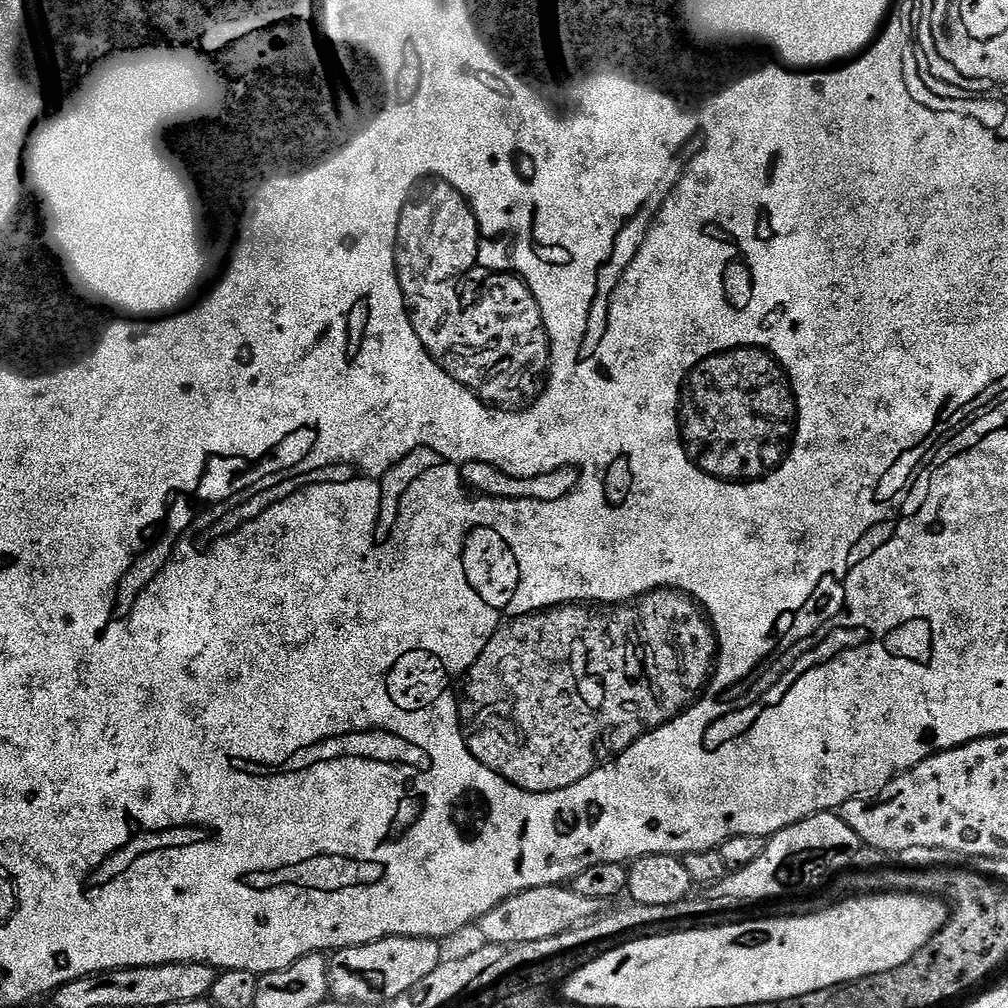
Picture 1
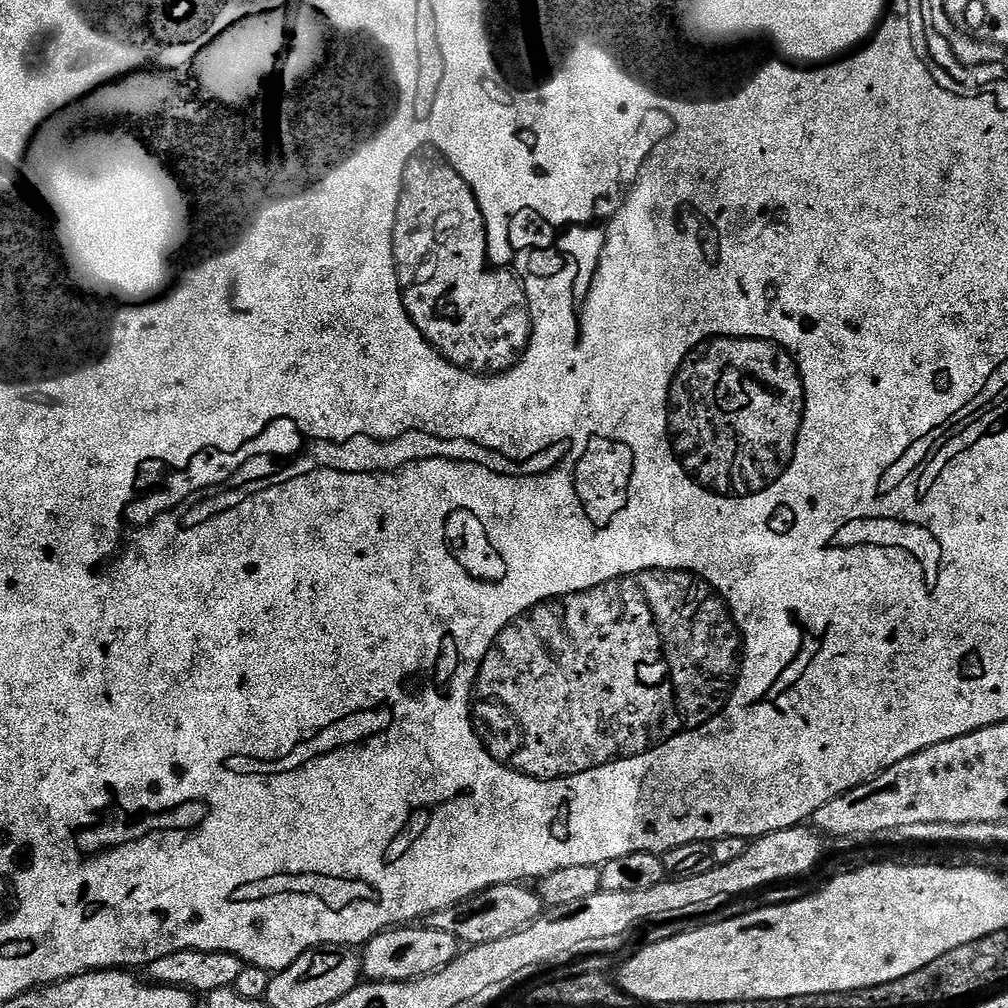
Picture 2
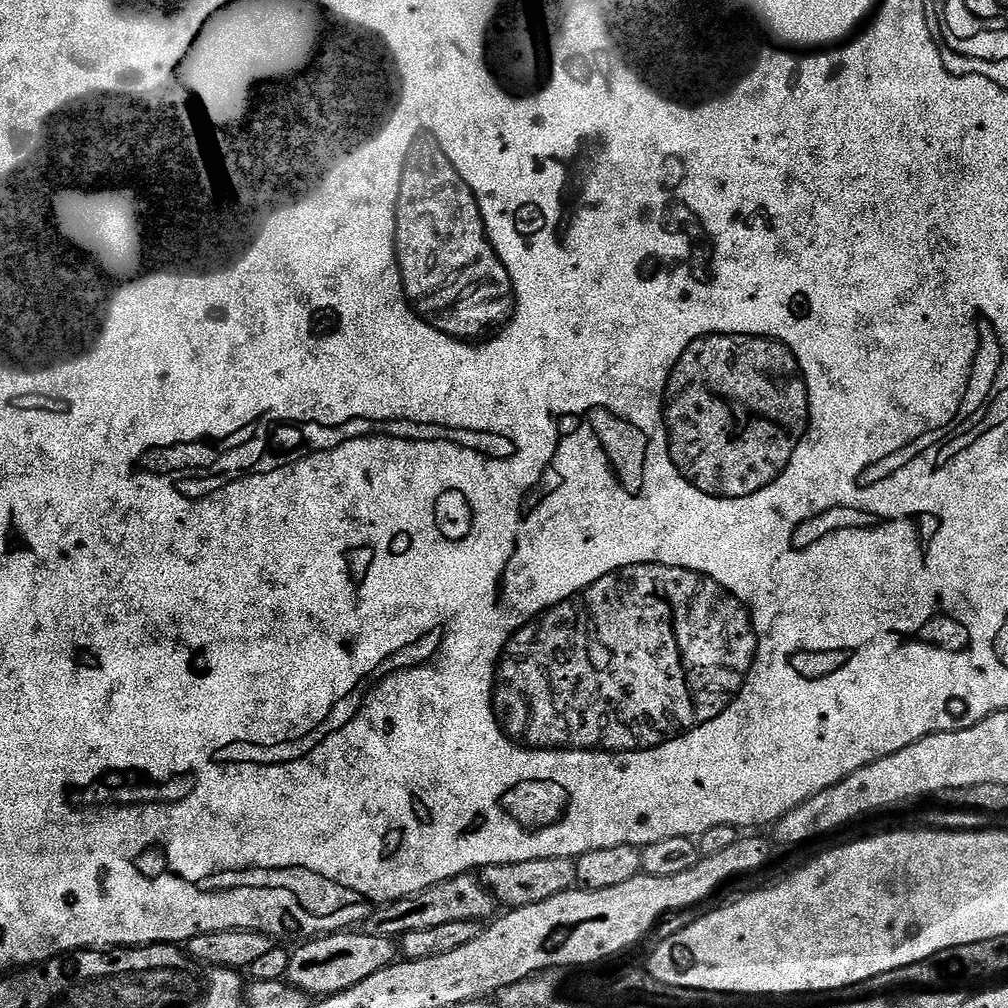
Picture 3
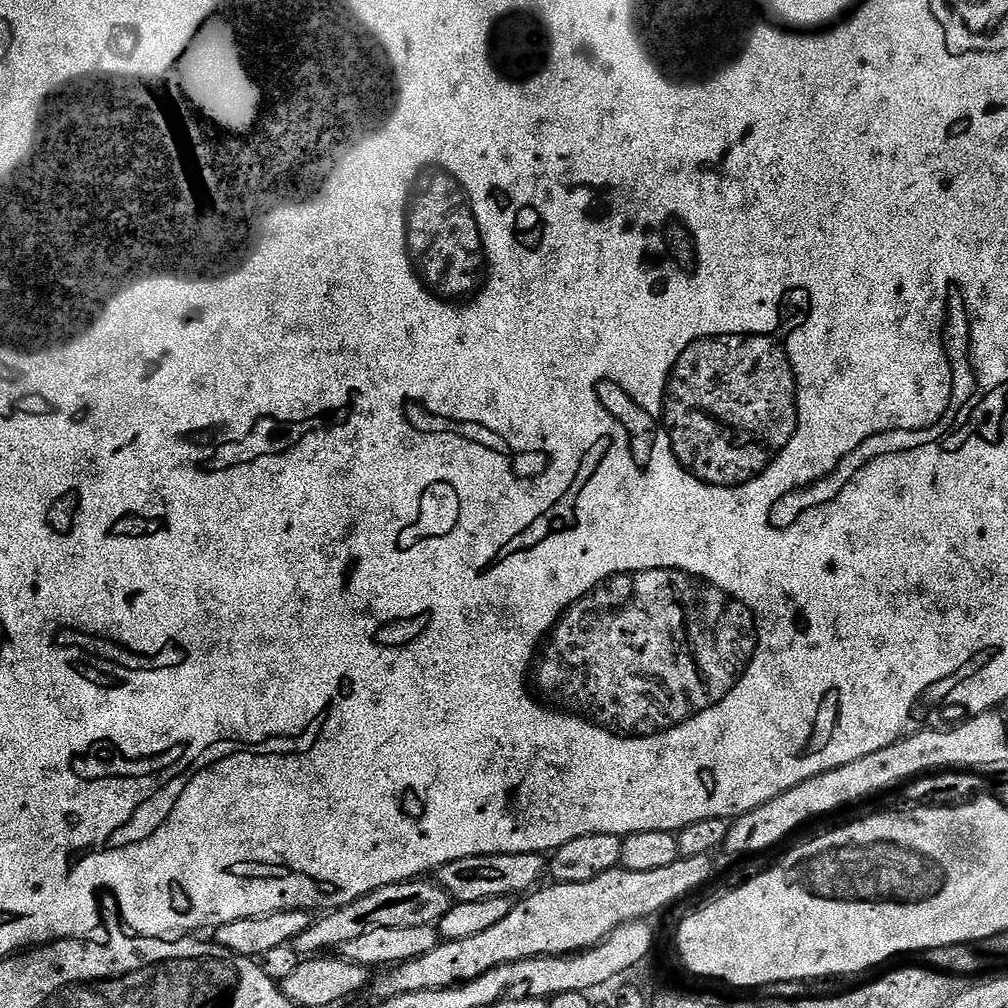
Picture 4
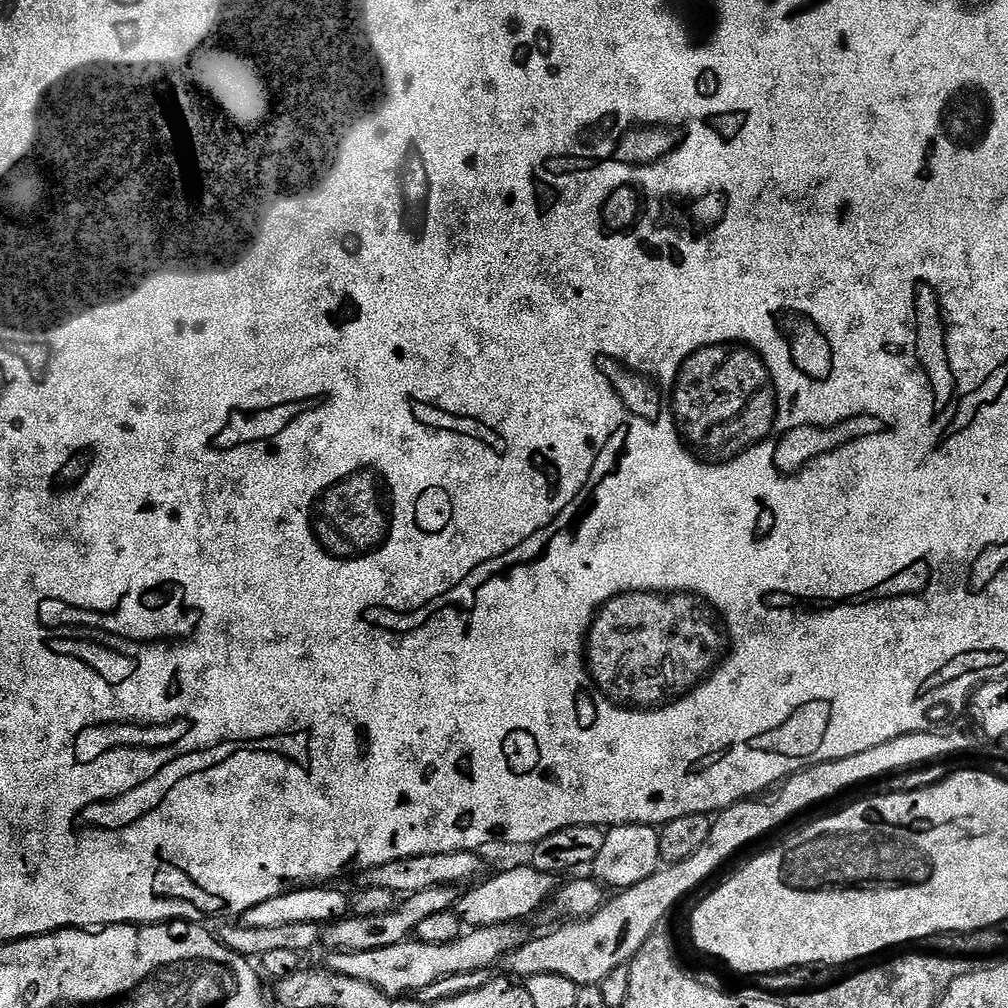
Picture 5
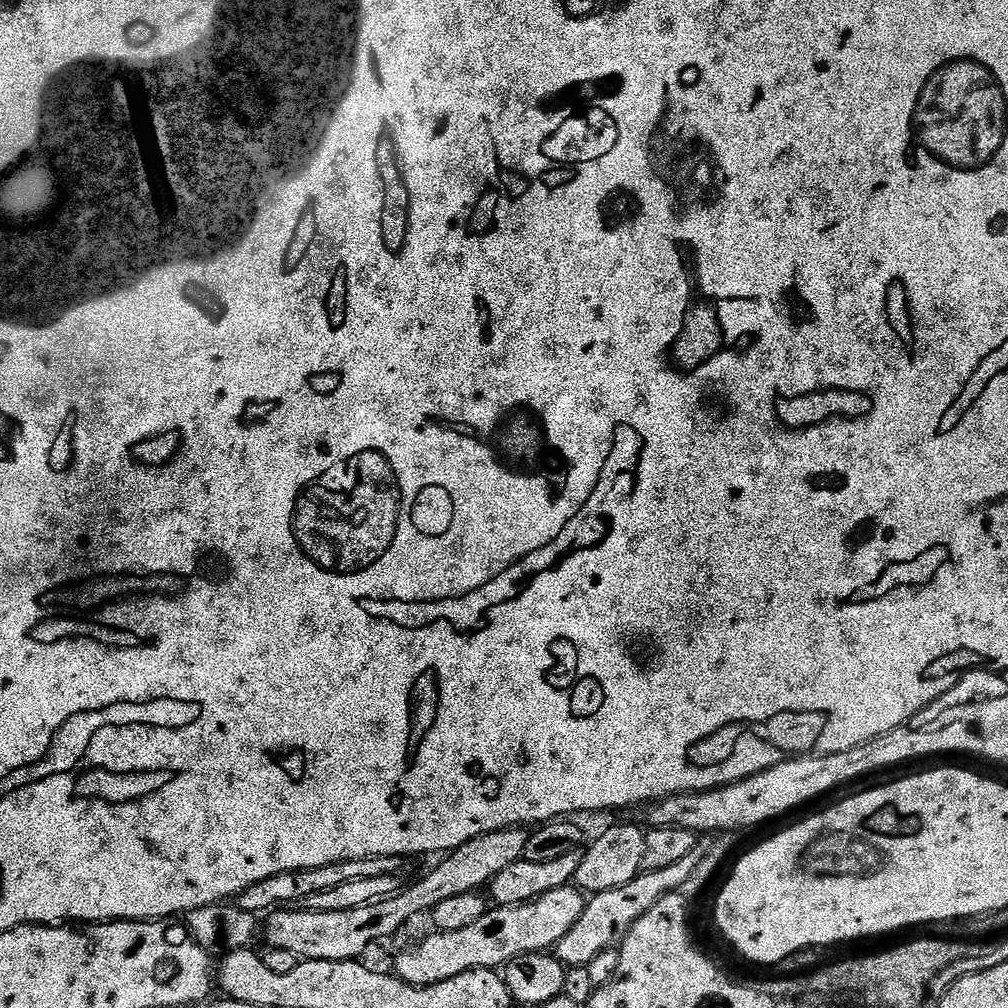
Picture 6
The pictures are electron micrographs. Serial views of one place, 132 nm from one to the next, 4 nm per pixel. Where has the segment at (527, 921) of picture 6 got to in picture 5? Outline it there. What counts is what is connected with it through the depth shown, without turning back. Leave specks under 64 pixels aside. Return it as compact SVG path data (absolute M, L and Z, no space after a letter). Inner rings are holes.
M516 924L474 928L465 931L460 939L449 944L424 944L418 939L409 938L403 944L386 946L378 950L361 952L336 950L326 961L326 967L329 972L337 972L346 978L370 982L370 986L382 990L388 996L404 998L409 994L418 994L426 986L442 978L450 978L450 974L482 972L491 969L491 964L499 965L508 953L524 943L525 933L520 933L518 929Z

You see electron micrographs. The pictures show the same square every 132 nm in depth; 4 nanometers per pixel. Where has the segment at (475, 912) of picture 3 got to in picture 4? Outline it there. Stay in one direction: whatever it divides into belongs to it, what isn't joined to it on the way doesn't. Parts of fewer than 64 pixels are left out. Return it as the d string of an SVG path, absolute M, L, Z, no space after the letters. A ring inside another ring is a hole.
M415 880L406 883L379 887L378 890L356 899L350 906L338 908L319 917L310 930L293 940L292 947L301 956L314 956L329 950L344 947L357 941L363 934L387 927L407 927L439 925L440 920L452 909L454 901L441 884L428 880Z

